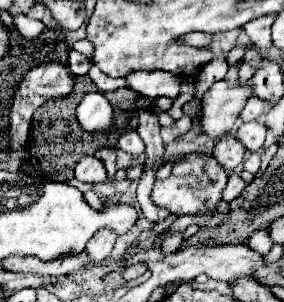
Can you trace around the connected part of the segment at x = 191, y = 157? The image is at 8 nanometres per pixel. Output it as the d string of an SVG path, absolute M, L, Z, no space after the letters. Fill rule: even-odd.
M190 152L182 160L178 160L172 168L172 174L166 180L158 180L152 190L152 202L156 206L168 208L172 214L194 214L200 216L210 208L216 208L222 202L222 192L226 188L228 176L224 168L212 158L212 154Z

